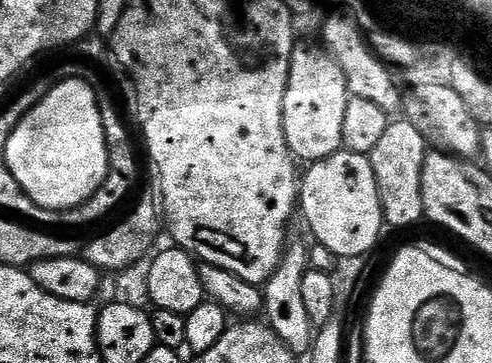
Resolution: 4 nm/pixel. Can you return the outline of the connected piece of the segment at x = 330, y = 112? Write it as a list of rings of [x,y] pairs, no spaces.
[[[303,48],[289,60],[283,129],[289,150],[299,162],[324,160],[343,148],[345,110],[349,99],[347,79],[333,57],[327,55],[326,51],[318,51]]]

